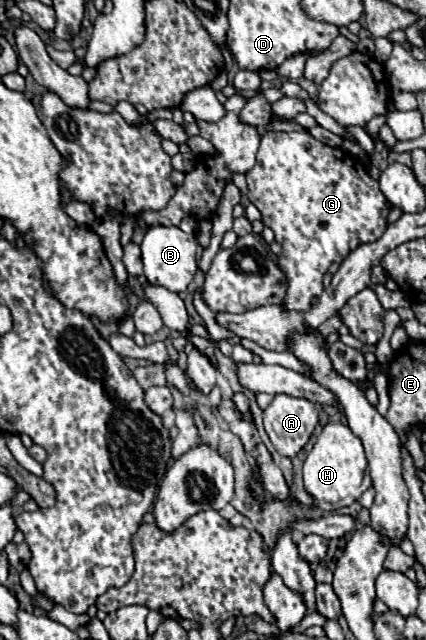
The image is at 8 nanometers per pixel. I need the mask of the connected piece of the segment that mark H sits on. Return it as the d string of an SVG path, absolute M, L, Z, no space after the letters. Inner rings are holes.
M328 422L324 426L320 436L316 438L314 448L304 460L304 486L312 494L314 504L326 512L350 506L372 486L362 440L358 440L358 436L354 436L354 432L346 424Z

